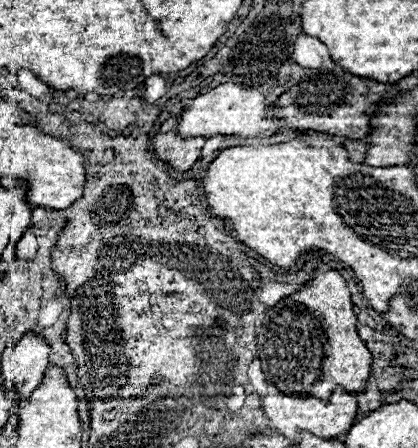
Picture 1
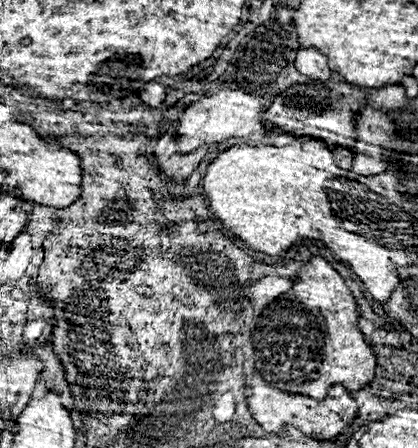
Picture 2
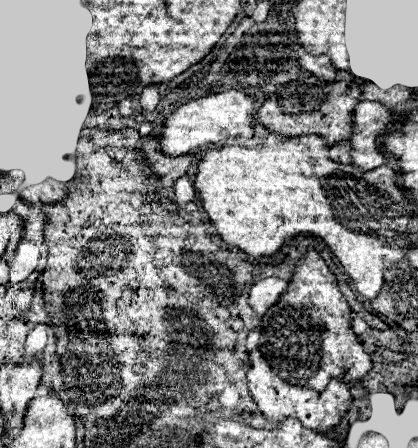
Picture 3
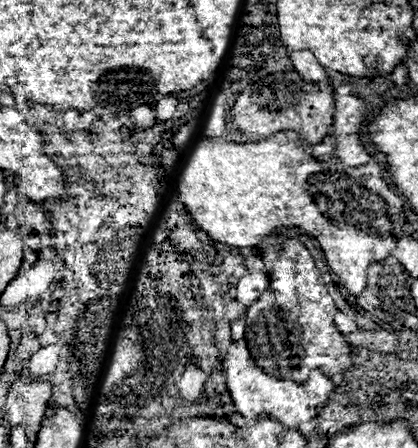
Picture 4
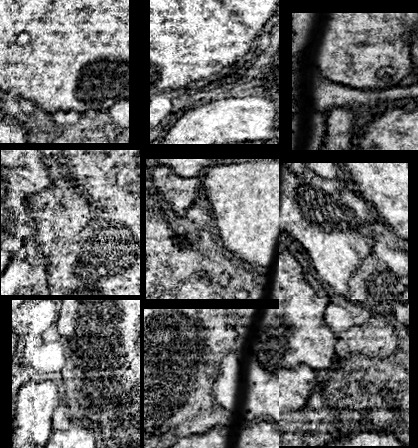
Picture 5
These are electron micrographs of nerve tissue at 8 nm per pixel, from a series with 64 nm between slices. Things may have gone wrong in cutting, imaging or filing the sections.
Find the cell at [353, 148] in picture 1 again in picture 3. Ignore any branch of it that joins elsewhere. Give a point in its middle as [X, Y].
[341, 153]

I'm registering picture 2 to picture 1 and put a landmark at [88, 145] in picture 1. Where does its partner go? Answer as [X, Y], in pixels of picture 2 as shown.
[91, 146]

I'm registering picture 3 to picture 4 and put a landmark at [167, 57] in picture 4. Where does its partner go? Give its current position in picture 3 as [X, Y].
[150, 50]

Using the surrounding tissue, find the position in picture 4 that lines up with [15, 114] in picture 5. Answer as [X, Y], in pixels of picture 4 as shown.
[24, 121]

